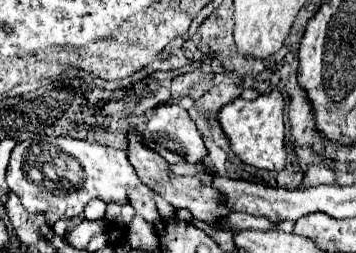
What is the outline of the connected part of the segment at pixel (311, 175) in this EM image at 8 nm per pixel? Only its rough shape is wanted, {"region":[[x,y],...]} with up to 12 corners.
{"region":[[309,166],[303,172],[303,188],[319,184],[339,186],[333,170]]}

